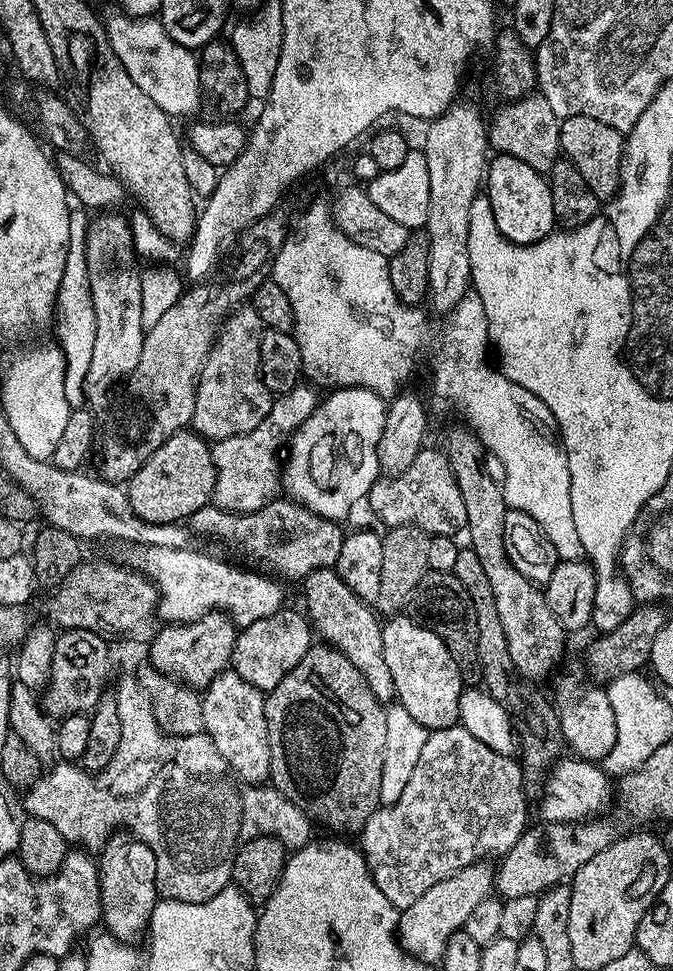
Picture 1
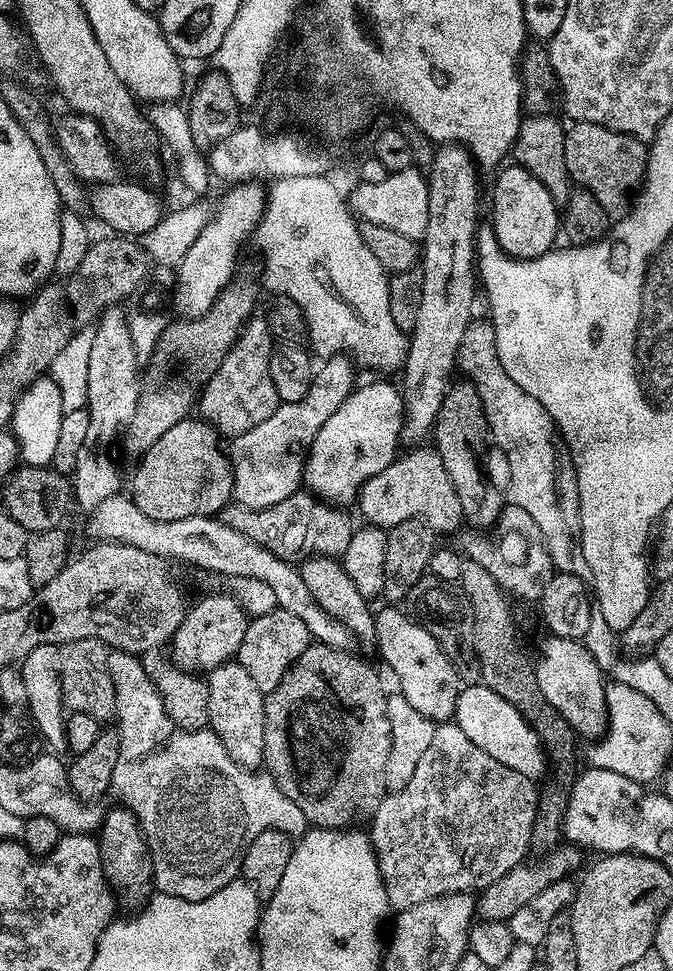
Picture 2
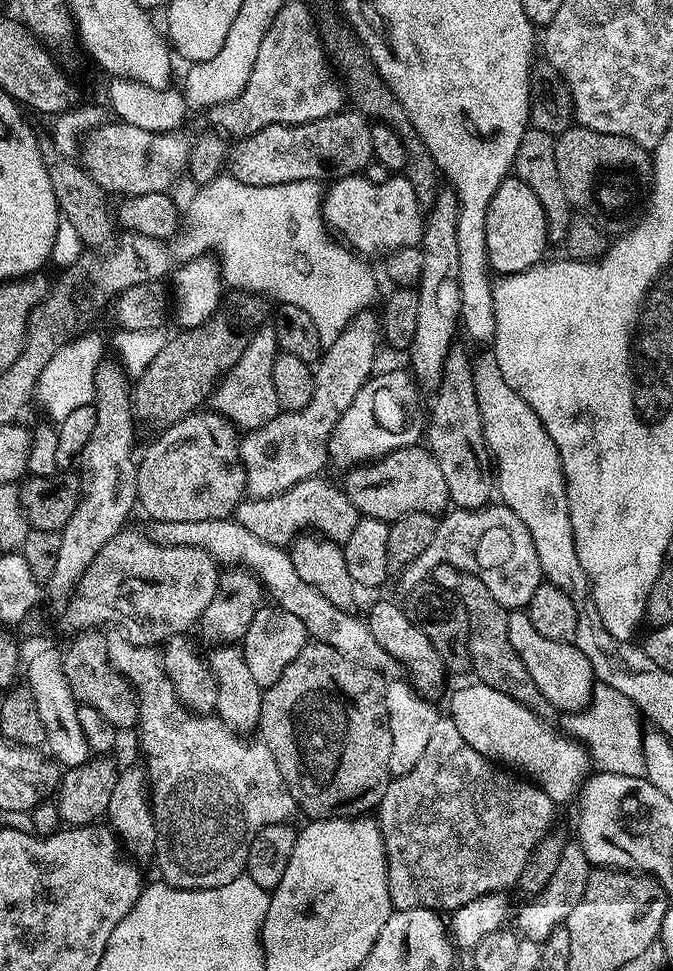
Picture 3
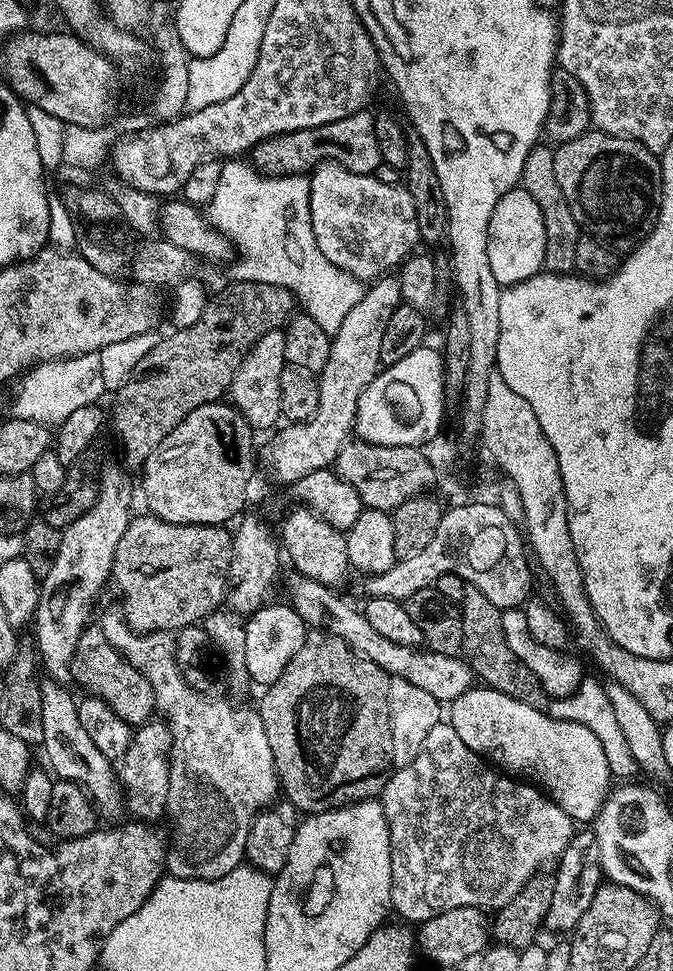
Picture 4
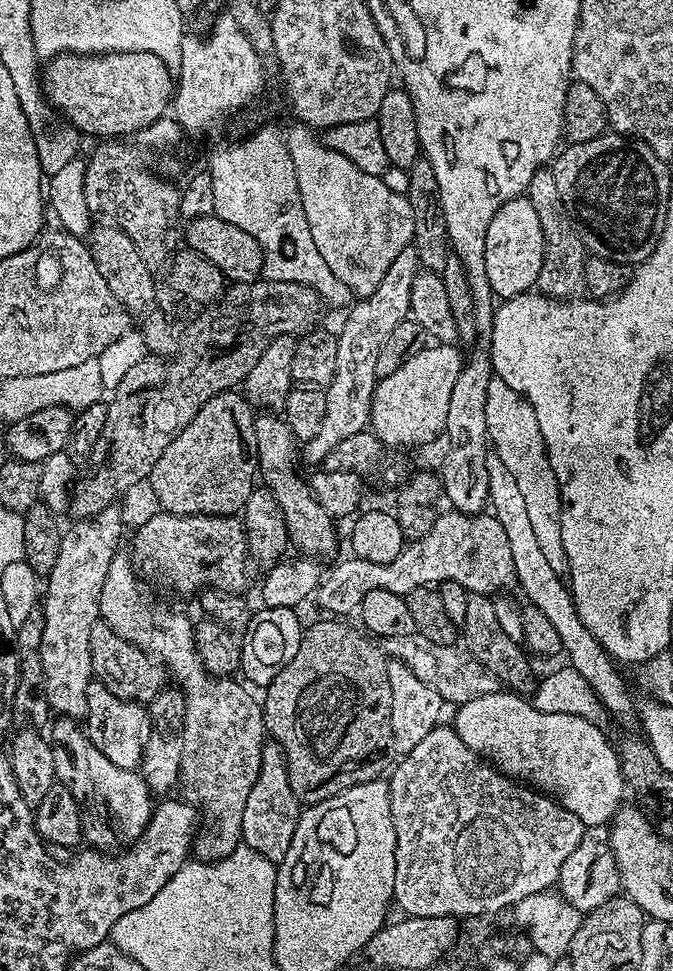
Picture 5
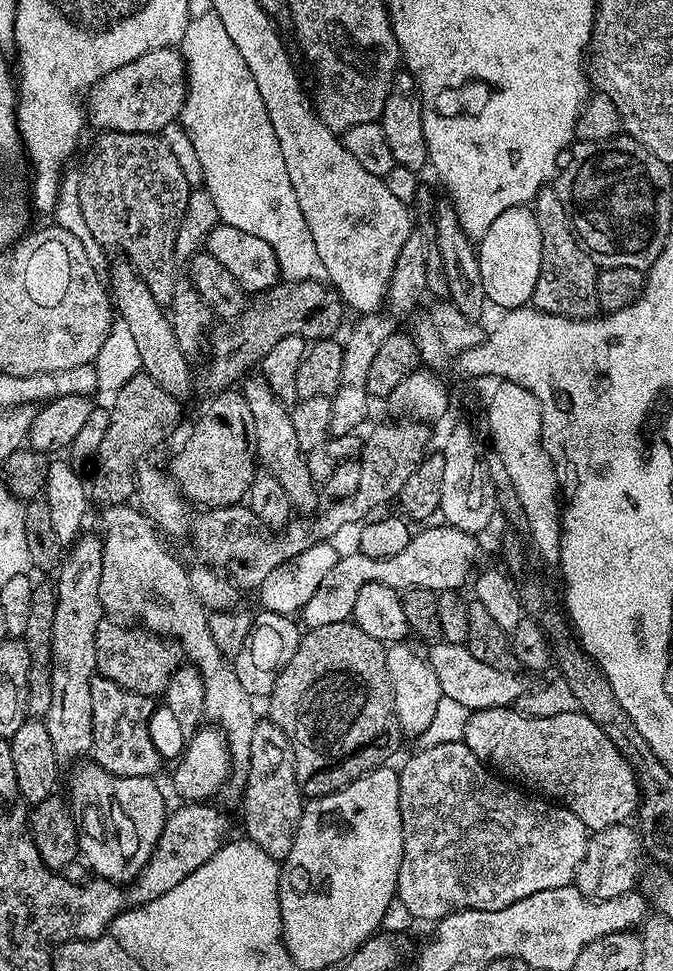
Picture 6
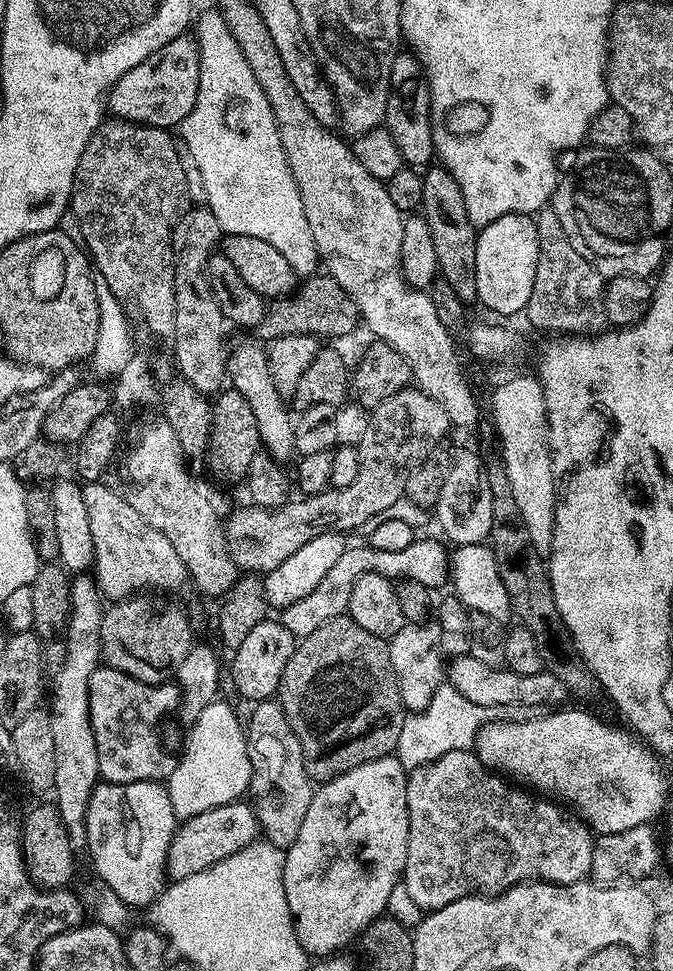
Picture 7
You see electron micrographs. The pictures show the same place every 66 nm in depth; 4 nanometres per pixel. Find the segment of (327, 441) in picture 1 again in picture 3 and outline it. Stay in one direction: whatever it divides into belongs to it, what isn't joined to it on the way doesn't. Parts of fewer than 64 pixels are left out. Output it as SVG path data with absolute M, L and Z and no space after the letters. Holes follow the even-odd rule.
M392 370L369 377L332 432L328 453L333 465L347 470L380 459L398 448L419 443L426 430L426 410L422 408L418 392L419 385L406 370Z

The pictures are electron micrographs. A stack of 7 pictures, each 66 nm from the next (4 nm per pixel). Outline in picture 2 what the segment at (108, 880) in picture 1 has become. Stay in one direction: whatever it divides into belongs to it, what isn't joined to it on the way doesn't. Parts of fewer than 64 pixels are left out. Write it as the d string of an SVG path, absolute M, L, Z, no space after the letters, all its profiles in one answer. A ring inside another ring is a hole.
M123 806L115 807L103 815L98 830L103 872L123 903L138 906L151 895L154 888L151 852L136 815Z

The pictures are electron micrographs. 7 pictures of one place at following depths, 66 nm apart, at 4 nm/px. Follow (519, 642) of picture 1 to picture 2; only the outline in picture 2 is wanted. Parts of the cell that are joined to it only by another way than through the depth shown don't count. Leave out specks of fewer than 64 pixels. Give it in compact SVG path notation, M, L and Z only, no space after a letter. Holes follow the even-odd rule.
M460 378L457 384L456 382L457 380L442 398L442 406L439 407L436 422L431 428L430 440L442 458L446 474L450 474L450 486L454 486L454 494L458 494L464 524L472 528L491 529L500 518L506 496L488 481L488 476L484 473L484 455L488 452L488 444L490 448L490 433L478 392L466 378Z

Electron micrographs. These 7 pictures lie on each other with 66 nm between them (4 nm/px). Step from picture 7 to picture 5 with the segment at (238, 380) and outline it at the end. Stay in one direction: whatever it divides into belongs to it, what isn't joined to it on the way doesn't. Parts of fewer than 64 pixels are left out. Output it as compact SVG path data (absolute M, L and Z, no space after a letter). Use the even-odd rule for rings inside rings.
M260 414L256 416L256 463L258 476L266 487L278 498L278 506L282 510L282 518L286 522L288 539L297 553L309 558L321 558L320 556L337 555L336 552L336 528L334 517L318 502L318 498L312 493L311 483L300 477L296 469L295 460L298 460L298 441L293 436L290 426L276 414Z

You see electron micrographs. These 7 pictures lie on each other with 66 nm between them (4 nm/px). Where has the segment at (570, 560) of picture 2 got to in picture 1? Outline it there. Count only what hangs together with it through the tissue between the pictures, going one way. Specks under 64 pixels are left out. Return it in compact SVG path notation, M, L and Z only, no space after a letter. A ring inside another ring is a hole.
M469 290L465 296L458 302L456 308L451 310L447 317L448 325L444 328L444 341L440 344L440 349L436 352L436 361L432 364L432 392L440 400L449 400L454 407L460 408L460 412L465 416L467 427L470 431L484 443L485 449L489 453L496 455L496 460L500 463L500 468L504 471L502 475L502 487L504 489L504 501L508 503L509 509L514 512L525 512L530 514L530 518L534 518L534 522L538 522L538 526L542 526L542 530L546 534L546 538L552 543L552 551L560 560L578 560L584 556L582 550L582 542L578 539L578 526L574 526L574 510L570 510L570 466L568 465L568 456L564 452L564 446L560 442L557 435L556 419L554 414L550 414L550 410L546 406L546 402L542 402L534 394L530 394L530 390L526 390L522 386L518 386L518 382L510 382L510 378L506 378L499 367L494 366L488 361L488 352L490 356L490 337L488 335L488 322L484 319L484 307L482 306L482 298L478 298L475 290Z

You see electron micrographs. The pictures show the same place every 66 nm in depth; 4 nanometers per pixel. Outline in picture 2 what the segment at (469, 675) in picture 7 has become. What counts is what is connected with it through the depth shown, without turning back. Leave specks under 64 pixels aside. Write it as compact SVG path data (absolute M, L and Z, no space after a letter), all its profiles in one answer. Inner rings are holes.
M124 494L111 496L102 502L90 522L90 532L99 541L118 541L145 550L146 553L160 556L177 562L186 560L197 564L208 572L217 572L227 578L258 578L258 582L266 582L276 595L276 607L302 618L308 627L308 635L315 643L325 644L334 650L349 651L354 644L352 631L342 622L334 619L329 612L322 610L310 594L306 582L302 582L302 574L295 563L278 558L278 554L270 554L258 542L246 538L238 530L226 526L216 516L191 516L190 518L156 519L138 509L131 497Z

